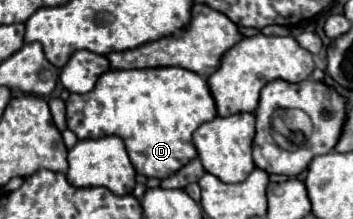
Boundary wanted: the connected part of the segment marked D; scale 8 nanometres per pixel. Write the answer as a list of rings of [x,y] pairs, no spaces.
[[[143,68],[143,70],[109,70],[107,74],[103,74],[99,80],[97,80],[97,86],[87,92],[87,94],[71,94],[69,100],[67,100],[67,128],[73,130],[77,134],[79,140],[85,140],[85,138],[101,138],[101,136],[109,136],[109,134],[115,134],[119,138],[123,138],[125,142],[125,148],[127,148],[127,154],[135,166],[135,170],[143,176],[153,176],[153,178],[167,178],[171,174],[175,174],[177,170],[181,170],[185,164],[189,164],[193,158],[197,158],[197,148],[193,146],[193,132],[213,120],[217,116],[217,106],[215,106],[215,100],[211,96],[211,90],[209,90],[209,84],[203,76],[191,72],[191,70],[185,70],[185,68]]]

